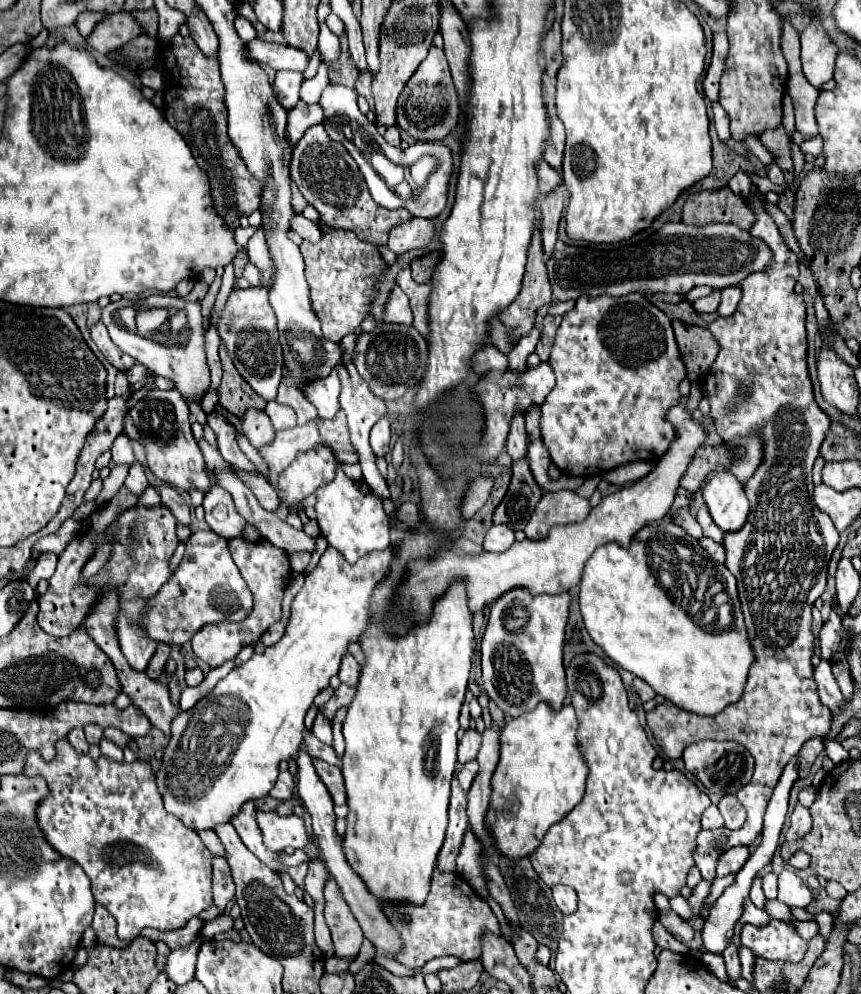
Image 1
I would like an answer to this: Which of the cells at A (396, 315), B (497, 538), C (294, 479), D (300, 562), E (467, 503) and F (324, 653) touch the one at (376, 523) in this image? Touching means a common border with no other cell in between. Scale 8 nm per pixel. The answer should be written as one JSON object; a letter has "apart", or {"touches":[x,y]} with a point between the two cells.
{"A":"apart","B":"apart","C":{"touches":[327,483]},"D":"apart","E":"apart","F":{"touches":[360,557]}}

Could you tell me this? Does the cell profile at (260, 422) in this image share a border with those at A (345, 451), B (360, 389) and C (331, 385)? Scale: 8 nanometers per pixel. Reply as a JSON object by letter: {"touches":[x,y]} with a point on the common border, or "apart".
{"A":"apart","B":"apart","C":"apart"}

